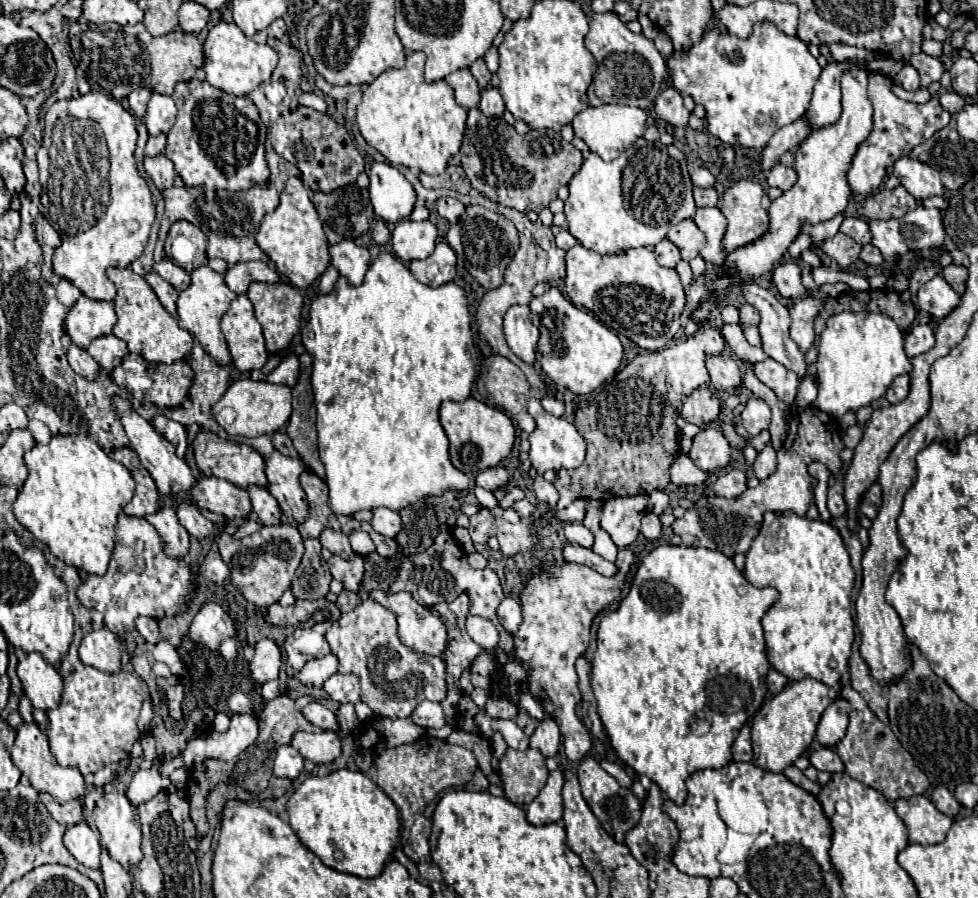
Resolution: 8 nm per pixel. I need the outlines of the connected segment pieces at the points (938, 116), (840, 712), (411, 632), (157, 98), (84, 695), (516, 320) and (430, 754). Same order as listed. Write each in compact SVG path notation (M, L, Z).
M870 74L868 78L868 98L874 106L874 126L870 136L858 146L850 170L846 174L850 190L854 194L870 194L874 190L878 190L884 182L884 178L888 176L888 168L892 168L892 164L902 158L908 156L910 150L918 144L922 144L924 140L928 140L934 132L938 132L940 128L944 128L950 122L950 114L940 106L938 98L932 96L930 102L926 104L914 104L914 102L906 102L900 100L892 94L890 84L892 80L882 76L882 74Z
M838 696L822 714L820 718L820 724L818 724L818 730L816 730L816 740L822 744L822 746L836 746L844 734L846 734L846 728L849 724L849 713L851 706L848 704L846 698Z
M372 590L370 598L396 614L398 636L404 646L418 654L442 656L448 642L446 628L444 622L430 612L430 608L420 606L408 592L386 594L382 590Z
M152 94L148 102L148 112L144 116L144 124L148 128L150 136L166 134L176 120L176 104L170 96L164 94Z
M78 664L76 670L64 678L60 706L46 712L50 720L50 730L46 730L46 736L58 764L78 766L78 770L86 776L126 758L132 744L140 738L136 722L142 702L144 688L138 674L104 674L92 666Z
M512 306L504 316L504 332L508 346L526 364L534 364L538 342L538 328L532 324L530 316L532 312L528 306Z
M418 740L414 744L402 744L396 748L388 748L388 752L380 754L376 760L378 770L378 786L394 800L400 816L400 844L404 854L416 864L428 864L430 858L430 832L432 822L422 814L426 804L438 796L440 790L450 786L462 786L472 780L478 762L468 748L452 746L446 740Z

